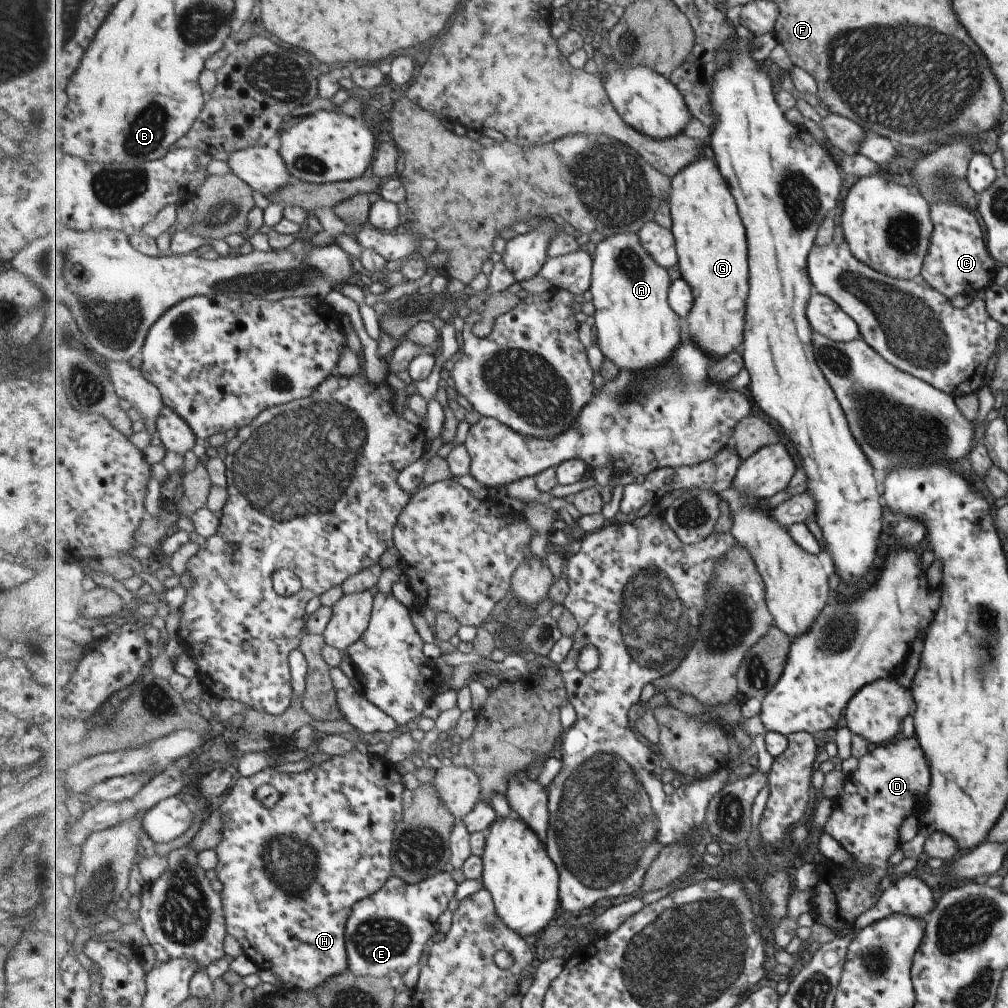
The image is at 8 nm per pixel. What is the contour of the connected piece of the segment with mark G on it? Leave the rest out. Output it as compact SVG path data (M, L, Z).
M703 156L681 170L672 180L669 202L680 273L695 296L693 311L687 318L688 338L695 338L694 341L715 358L723 358L743 344L749 262L745 224L735 196L715 162Z

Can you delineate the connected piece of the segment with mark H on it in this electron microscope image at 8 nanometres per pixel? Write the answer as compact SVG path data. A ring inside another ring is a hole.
M355 749L345 756L331 758L318 766L312 766L303 773L285 774L285 772L277 772L273 767L268 767L253 777L237 776L233 788L225 795L220 806L224 829L222 830L222 840L215 849L217 854L215 871L217 879L223 884L220 896L224 902L227 932L240 943L244 955L254 961L260 970L268 970L277 975L285 988L303 991L315 990L332 977L349 970L346 930L354 906L358 901L371 897L383 889L393 876L393 842L397 826L404 818L403 790L405 790L405 786L403 786L401 777L401 774L388 763L386 756L365 755ZM265 783L275 786L281 794L279 802L271 809L263 808L261 802L255 798L255 790Z

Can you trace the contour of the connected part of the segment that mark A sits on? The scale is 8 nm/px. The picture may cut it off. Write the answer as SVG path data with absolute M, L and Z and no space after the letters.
M623 232L621 235L609 235L604 236L604 240L596 245L595 255L594 255L594 268L592 271L592 286L590 292L592 294L593 300L592 304L596 310L594 314L595 322L595 336L596 342L604 354L604 356L611 360L619 370L628 369L628 370L642 370L657 367L664 365L665 362L669 361L669 358L673 357L673 350L680 346L683 340L683 333L681 333L681 316L677 315L673 308L668 302L668 293L672 287L671 278L669 278L669 272L659 263L656 262L656 259L652 256L649 250L645 249L645 246L641 243L640 236L637 233Z

